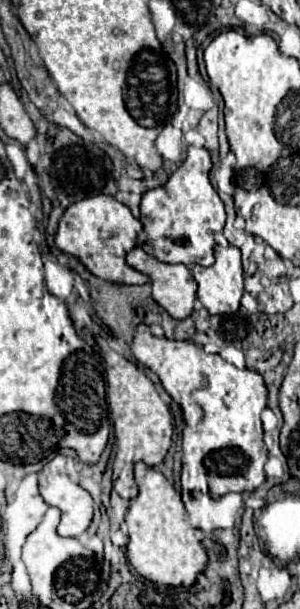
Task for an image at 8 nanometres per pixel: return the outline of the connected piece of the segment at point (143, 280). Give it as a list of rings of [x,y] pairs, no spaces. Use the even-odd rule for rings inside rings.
[[[97,194],[91,198],[83,198],[65,210],[58,223],[55,244],[61,252],[79,258],[85,268],[97,278],[119,284],[147,284],[149,276],[131,268],[125,262],[127,252],[133,250],[137,244],[139,226],[141,222],[131,214],[125,204],[117,202],[113,196]]]

